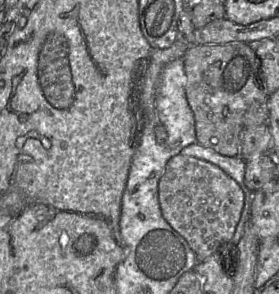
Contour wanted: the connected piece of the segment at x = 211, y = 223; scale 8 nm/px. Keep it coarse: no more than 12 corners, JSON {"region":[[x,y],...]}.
{"region":[[181,154],[163,218],[198,262],[232,241],[245,201],[219,167]]}

